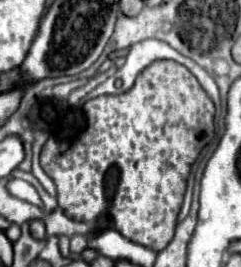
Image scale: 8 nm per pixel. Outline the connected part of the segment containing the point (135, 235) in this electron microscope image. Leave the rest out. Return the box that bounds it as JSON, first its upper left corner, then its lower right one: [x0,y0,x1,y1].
[41,61,216,251]

